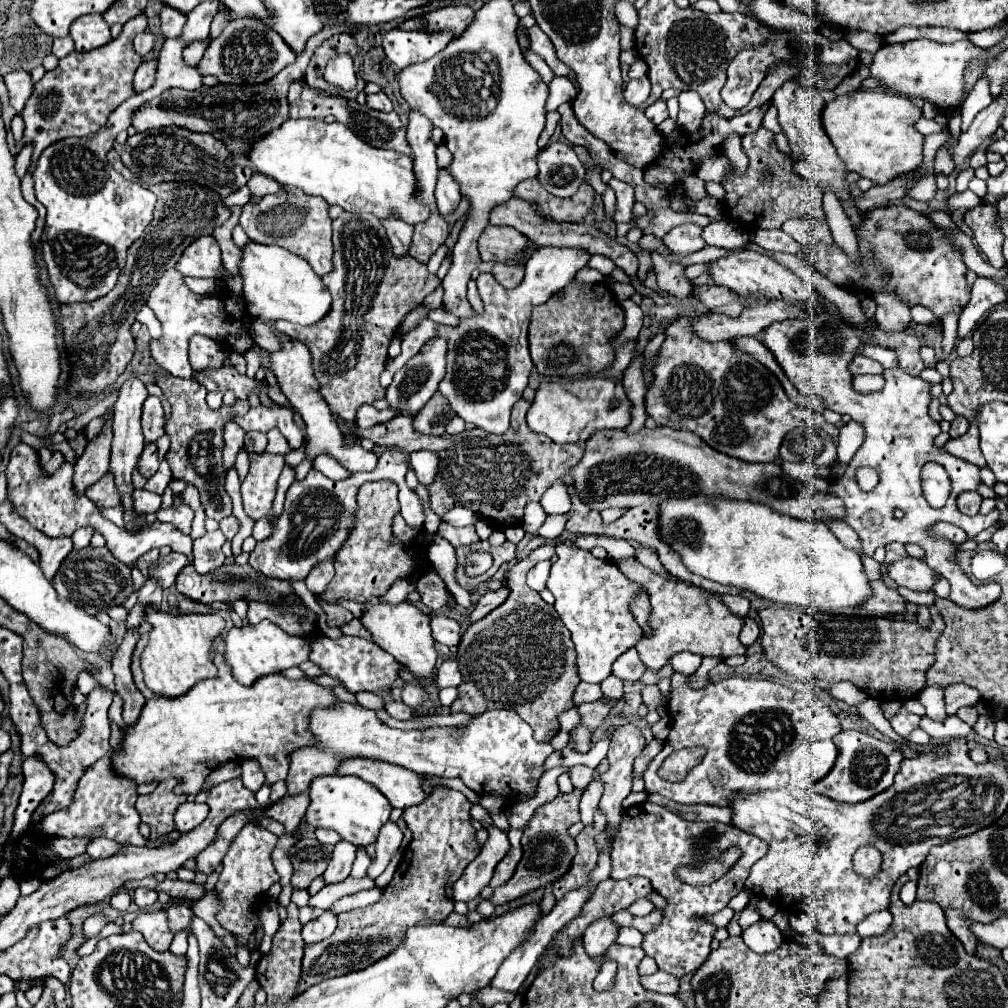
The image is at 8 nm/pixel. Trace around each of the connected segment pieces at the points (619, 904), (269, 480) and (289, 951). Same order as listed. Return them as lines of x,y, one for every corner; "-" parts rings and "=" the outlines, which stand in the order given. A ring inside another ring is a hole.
631,877
623,881
615,881
615,879
603,881
595,889
591,899
585,903
585,909
561,933
555,935
551,945
555,945
561,955
567,955
569,941
573,937
581,937
583,931
589,927
589,923
593,923
603,915
613,915
621,909
627,909
633,901
647,897
651,891
653,887
649,885
649,879
643,877
=
267,451
249,453
251,469
241,483
243,507
251,519
267,517
273,509
273,499
277,491
277,477
285,465
285,455
273,455
=
295,903
287,905
287,919
281,923
279,931
273,935
273,947
267,955
263,955
255,967
255,979
267,993
267,1005
281,1005
291,1001
297,995
297,983
301,975
301,959
303,959
303,937
299,923
299,907

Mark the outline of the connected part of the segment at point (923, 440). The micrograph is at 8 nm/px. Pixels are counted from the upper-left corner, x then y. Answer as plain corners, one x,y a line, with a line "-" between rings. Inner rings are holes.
821,311
815,317
797,317
785,319
781,323
771,323
767,329
759,333
759,339
765,347
771,349
777,363
787,373
789,381
805,395
817,395
825,401
825,407
837,413
847,413
851,419
859,421
865,429
865,441
849,461
849,471
835,481
831,493
839,495
845,501
847,515
845,521
853,527
861,539
861,549
865,555
873,555
877,547
887,543
917,543
927,553
927,565
949,579
951,593
949,599
965,609
979,609
993,603
1001,595
1001,587
997,583
987,583
983,587
975,587
969,577
957,567
953,561
955,547
951,541
943,537
929,537
925,531
937,521
947,521
963,531
969,537
977,535
979,531
991,527
999,521
1000,513
994,508
986,515
963,515
957,509
957,495
969,489
977,489
979,483
979,467
969,465
969,461
959,461
945,453
945,449
935,445
935,437
941,433
939,425
929,417
929,401
931,401
931,383
923,381
921,377
913,377
901,368
886,369
885,387
873,393
857,393
851,383
849,361
861,349
861,331
845,321
841,315
831,311
-
927,461
935,461
943,465
951,479
951,495
941,509
933,509
923,497
917,497
921,467
-
859,467
871,467
879,473
879,485
873,491
861,491
855,471
-
893,509
901,509
905,513
903,519
893,517

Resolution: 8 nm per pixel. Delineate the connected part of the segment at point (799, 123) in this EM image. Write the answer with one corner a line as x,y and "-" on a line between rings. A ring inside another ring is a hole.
789,79
785,81
785,85
781,85
781,89
777,89
771,97
771,103
777,107
779,111
779,125
783,129
783,133
789,139
789,145
793,149
793,153
797,155
795,161
795,171
799,175
803,175
806,181
813,183
819,189
831,187
835,191
835,195
839,197
839,201
845,207
845,213
849,215
851,223
857,223
861,219
861,211
857,211
851,205
851,193
849,193
849,183
843,179
845,177
845,167
841,163
841,159
837,157
829,137
825,135
823,127
821,127
821,109
825,105
825,101
821,99
819,93
811,93
807,87
803,87
799,81

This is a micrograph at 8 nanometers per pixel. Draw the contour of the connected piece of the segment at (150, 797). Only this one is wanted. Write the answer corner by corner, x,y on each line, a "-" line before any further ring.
175,777
165,779
157,785
157,789
153,793
139,795
139,799
137,799
135,807
141,815
141,821
151,827
151,835
149,835
151,841
157,841
163,835
175,831
173,815
175,815
177,807
187,801
185,793
183,795
173,795
171,793
177,783
181,785
181,781
177,781

